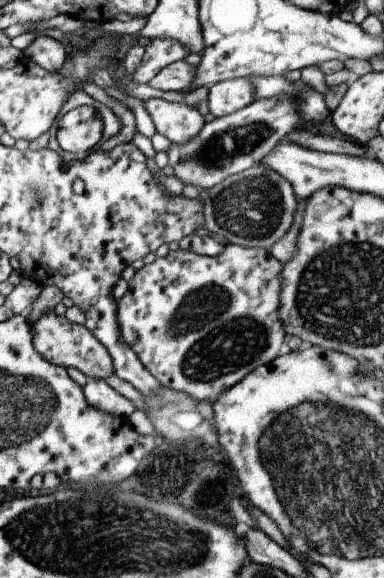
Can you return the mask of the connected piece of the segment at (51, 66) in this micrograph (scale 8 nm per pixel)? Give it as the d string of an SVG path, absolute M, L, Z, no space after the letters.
M36 37L22 53L34 59L47 72L61 72L66 61L68 49L49 37Z

